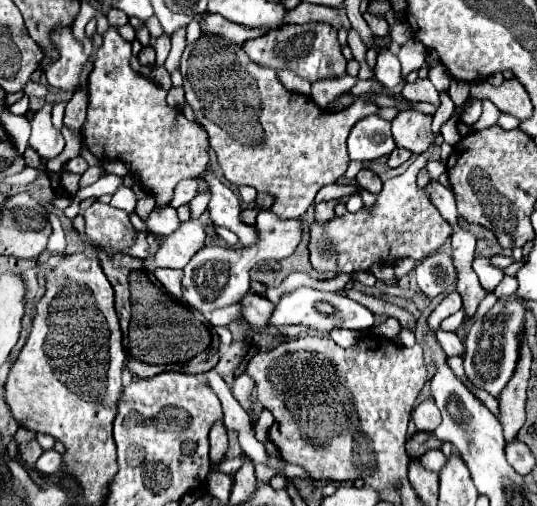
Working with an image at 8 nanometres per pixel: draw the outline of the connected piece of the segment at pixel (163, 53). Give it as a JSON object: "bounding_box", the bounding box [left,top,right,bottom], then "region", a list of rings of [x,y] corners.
{"bounding_box":[155,32,171,66],"region":[[[163,32],[159,38],[157,38],[157,42],[155,42],[155,52],[157,52],[157,60],[155,60],[155,66],[161,66],[163,62],[165,62],[165,58],[167,58],[167,54],[169,54],[169,50],[171,50],[171,38]]]}

